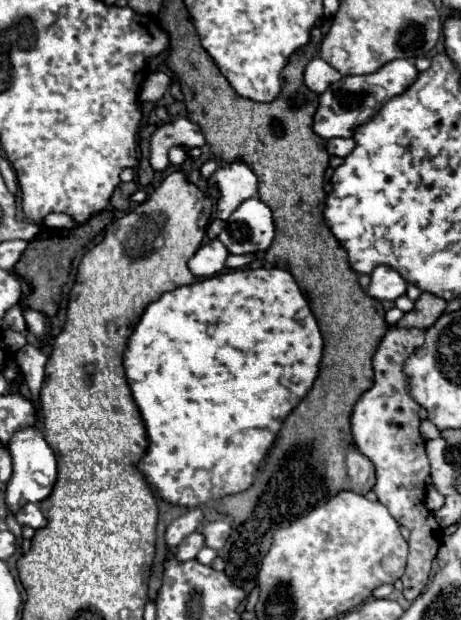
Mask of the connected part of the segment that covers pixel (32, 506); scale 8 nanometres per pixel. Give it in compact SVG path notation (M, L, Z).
M28 503L24 505L18 513L16 513L16 521L20 525L26 525L26 527L32 527L32 529L42 529L46 527L46 517L42 515L40 507L36 503Z

